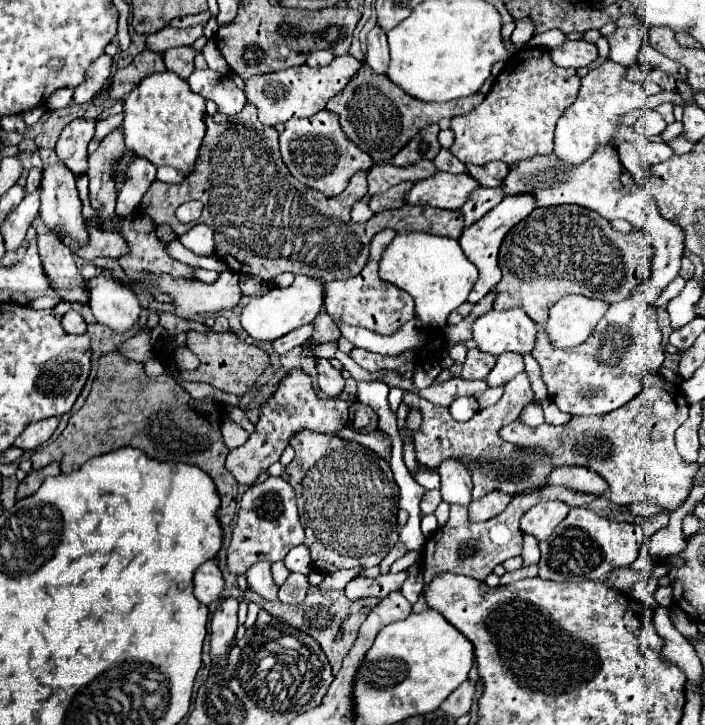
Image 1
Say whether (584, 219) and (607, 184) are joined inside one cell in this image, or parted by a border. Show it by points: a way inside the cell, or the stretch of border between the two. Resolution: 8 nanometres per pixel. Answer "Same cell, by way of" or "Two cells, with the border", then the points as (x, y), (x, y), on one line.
Two cells, with the border (537, 208), (566, 204), (580, 205), (591, 211), (596, 211), (601, 217), (604, 217), (605, 223), (610, 223)

